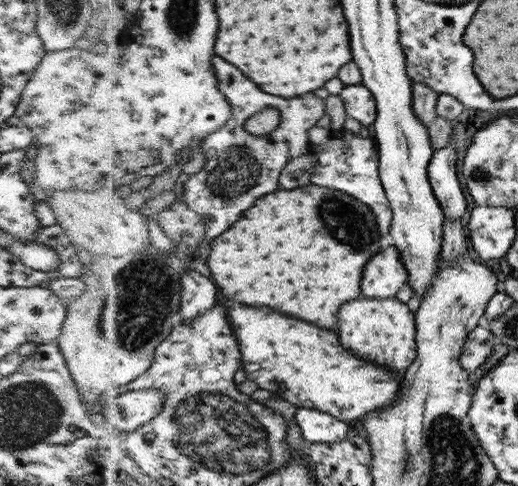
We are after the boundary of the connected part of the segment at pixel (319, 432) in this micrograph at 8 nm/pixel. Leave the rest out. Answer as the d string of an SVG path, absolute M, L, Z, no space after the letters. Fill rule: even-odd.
M299 408L296 420L304 438L316 444L344 442L352 428L352 423L316 408Z

